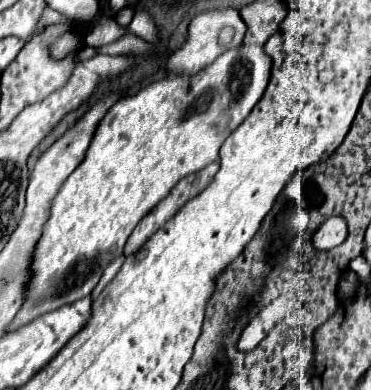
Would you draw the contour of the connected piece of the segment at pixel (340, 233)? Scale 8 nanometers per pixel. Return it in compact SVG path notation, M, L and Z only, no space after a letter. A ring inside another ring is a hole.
M333 216L320 224L320 228L312 236L312 244L318 250L332 250L338 244L342 244L347 236L348 226L346 220L341 216Z

